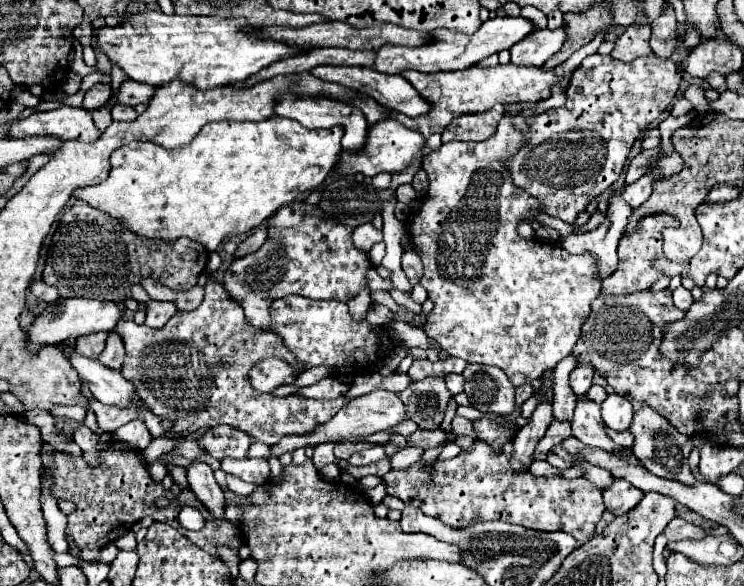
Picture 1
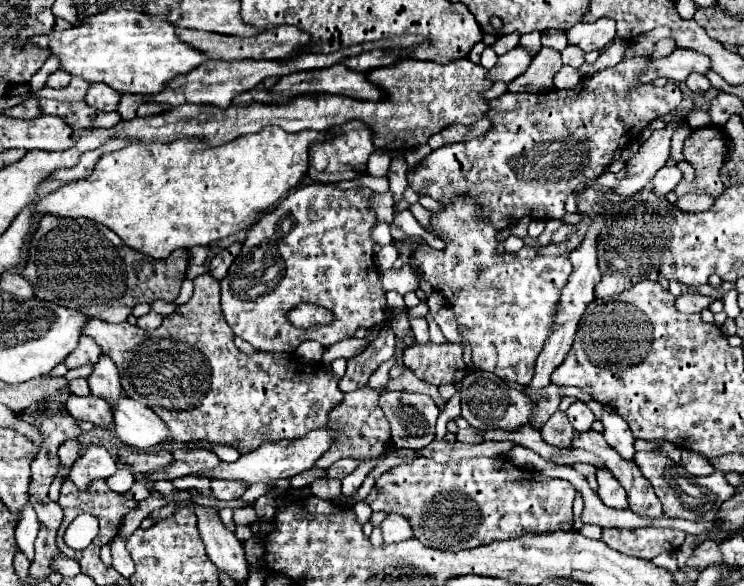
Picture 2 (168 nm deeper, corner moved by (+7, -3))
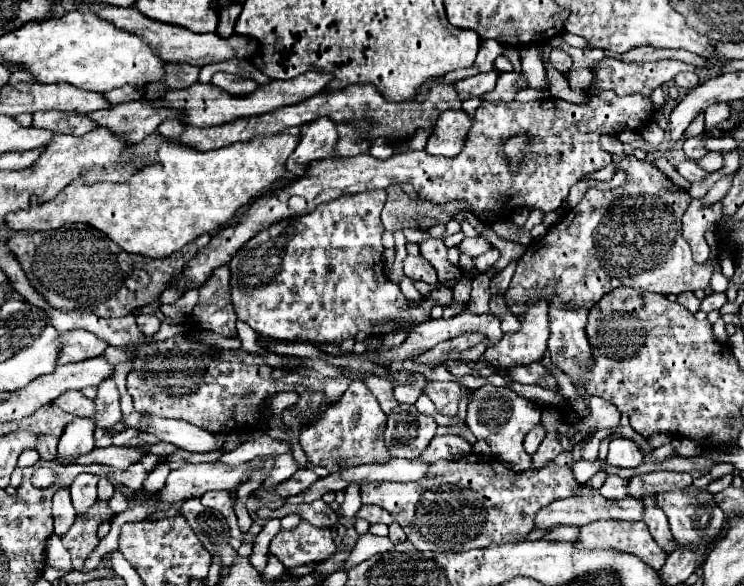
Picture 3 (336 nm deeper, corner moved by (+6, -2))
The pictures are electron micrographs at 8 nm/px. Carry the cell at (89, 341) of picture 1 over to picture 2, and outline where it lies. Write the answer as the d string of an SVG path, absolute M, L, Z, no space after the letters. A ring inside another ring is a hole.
M81 336L79 346L63 360L63 364L71 370L71 368L81 368L85 364L95 364L101 356L101 348L89 338L89 336Z

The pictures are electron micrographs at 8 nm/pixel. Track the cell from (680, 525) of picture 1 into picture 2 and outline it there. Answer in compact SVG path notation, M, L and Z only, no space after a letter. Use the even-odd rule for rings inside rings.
M605 528L601 540L623 554L643 558L643 560L653 560L661 552L673 552L679 550L679 546L685 542L685 532L673 530L673 528Z

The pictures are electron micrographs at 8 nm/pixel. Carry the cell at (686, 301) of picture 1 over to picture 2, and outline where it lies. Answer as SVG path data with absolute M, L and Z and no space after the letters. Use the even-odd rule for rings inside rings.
M683 294L681 298L677 298L677 310L685 312L685 314L697 314L705 308L709 308L709 304L713 302L711 296L693 296L693 294Z

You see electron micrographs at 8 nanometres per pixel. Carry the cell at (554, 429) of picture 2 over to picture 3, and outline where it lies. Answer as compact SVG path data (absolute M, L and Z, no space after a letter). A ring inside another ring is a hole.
M552 429L552 431L546 433L546 437L544 437L544 441L540 443L538 451L532 455L532 465L534 465L536 469L540 469L540 467L544 467L548 461L552 461L558 453L562 453L562 451L564 451L564 449L562 449L562 445L560 445L560 437L558 437L558 433Z

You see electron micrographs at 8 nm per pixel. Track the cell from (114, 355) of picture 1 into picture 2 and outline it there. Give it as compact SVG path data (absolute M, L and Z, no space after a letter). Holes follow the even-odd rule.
M101 354L99 362L93 368L93 374L87 378L91 394L103 400L117 400L117 396L123 396L123 388L119 382L119 372L113 364L113 360L105 354Z

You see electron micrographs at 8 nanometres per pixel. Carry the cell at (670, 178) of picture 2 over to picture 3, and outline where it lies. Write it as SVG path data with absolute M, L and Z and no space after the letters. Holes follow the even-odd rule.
M688 159L682 161L682 163L678 163L678 165L676 165L676 171L678 171L684 179L688 179L690 183L692 183L692 181L700 181L700 179L706 175L704 169L700 169L694 161L688 161Z

